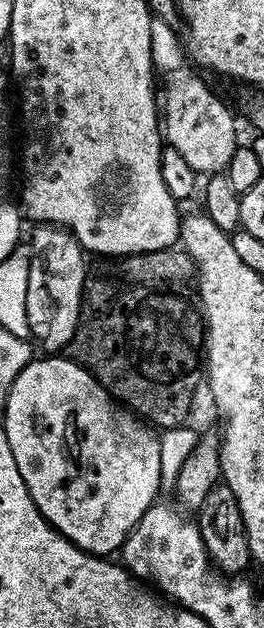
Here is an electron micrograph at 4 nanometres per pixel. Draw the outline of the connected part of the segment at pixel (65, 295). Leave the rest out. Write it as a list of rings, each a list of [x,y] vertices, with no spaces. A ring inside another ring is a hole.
[[[58,224],[34,227],[29,245],[29,288],[25,292],[25,312],[29,315],[30,337],[40,342],[47,352],[66,351],[79,323],[85,283],[88,281],[85,251],[71,231]],[[36,338],[36,339],[35,339]]]

